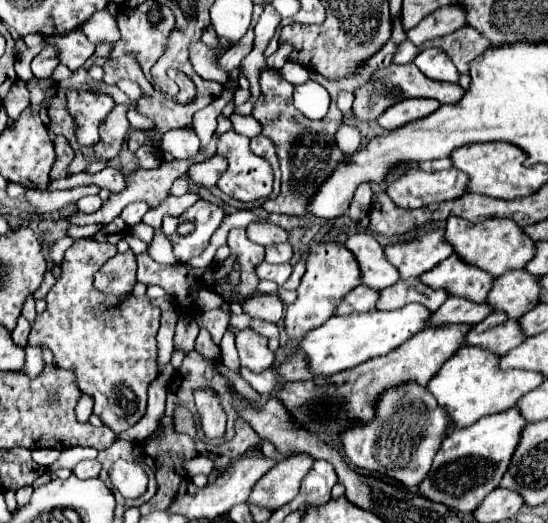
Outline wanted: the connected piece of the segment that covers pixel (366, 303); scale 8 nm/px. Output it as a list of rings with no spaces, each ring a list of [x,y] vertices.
[[[357,285],[355,289],[351,289],[343,297],[343,301],[339,303],[339,307],[335,309],[333,315],[349,315],[349,313],[371,311],[371,309],[375,309],[377,297],[379,297],[379,293],[375,293],[373,289],[367,289],[365,285]]]

